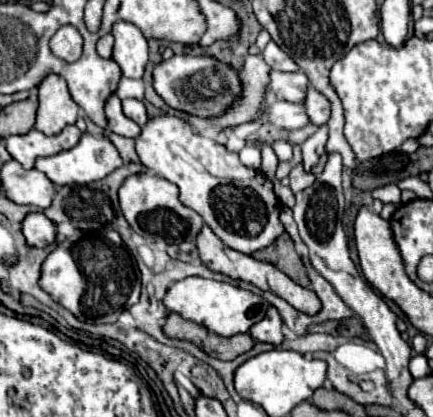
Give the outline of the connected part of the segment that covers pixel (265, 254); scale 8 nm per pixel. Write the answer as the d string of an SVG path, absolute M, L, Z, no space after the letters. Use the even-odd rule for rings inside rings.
M286 232L274 244L270 244L270 246L254 252L252 256L256 260L274 264L278 270L286 272L294 282L298 282L304 288L310 288L310 280L308 280L306 268L304 268L300 256L294 250L294 242L290 240L290 236Z

